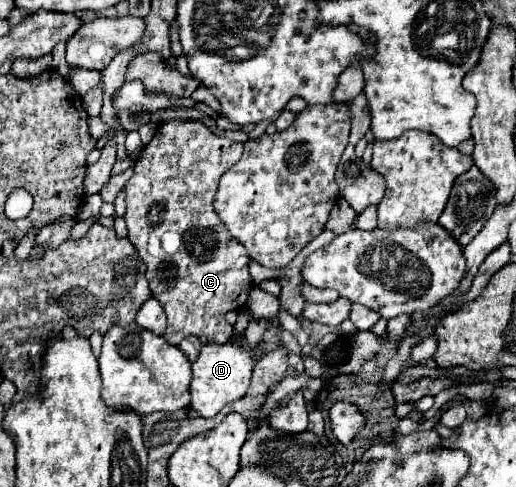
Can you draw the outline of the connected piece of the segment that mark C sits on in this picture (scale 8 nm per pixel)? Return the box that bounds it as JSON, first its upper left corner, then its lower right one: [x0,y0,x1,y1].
[124,119,254,345]

